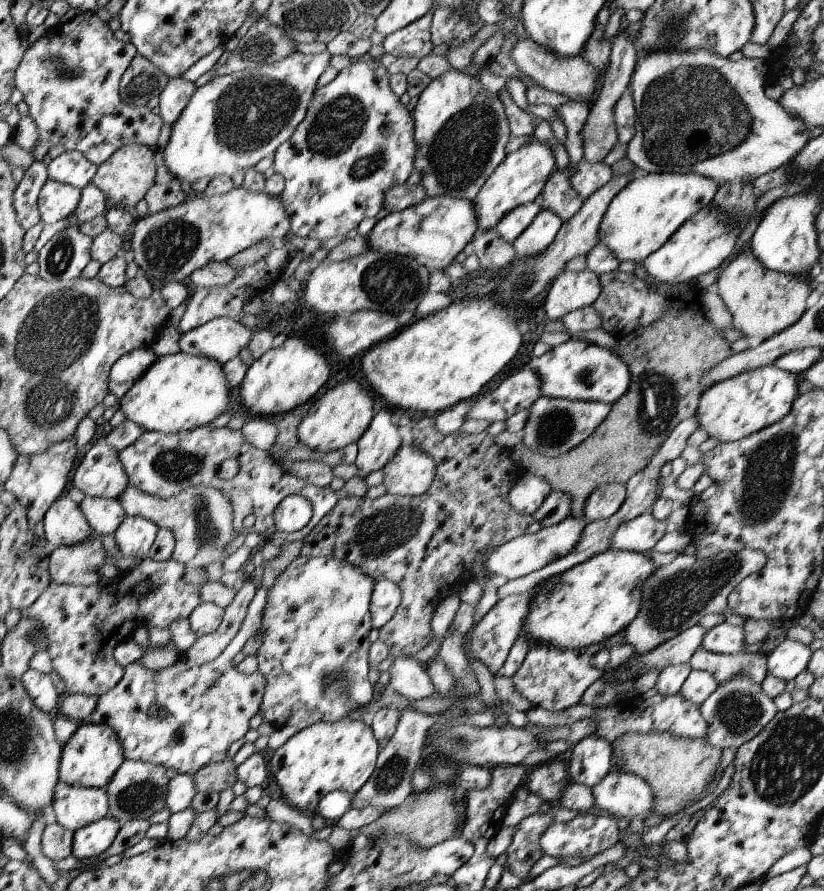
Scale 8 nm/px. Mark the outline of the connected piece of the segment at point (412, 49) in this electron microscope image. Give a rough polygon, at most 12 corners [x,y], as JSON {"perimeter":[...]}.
{"perimeter":[[432,8],[402,30],[385,37],[395,57],[430,55]]}

